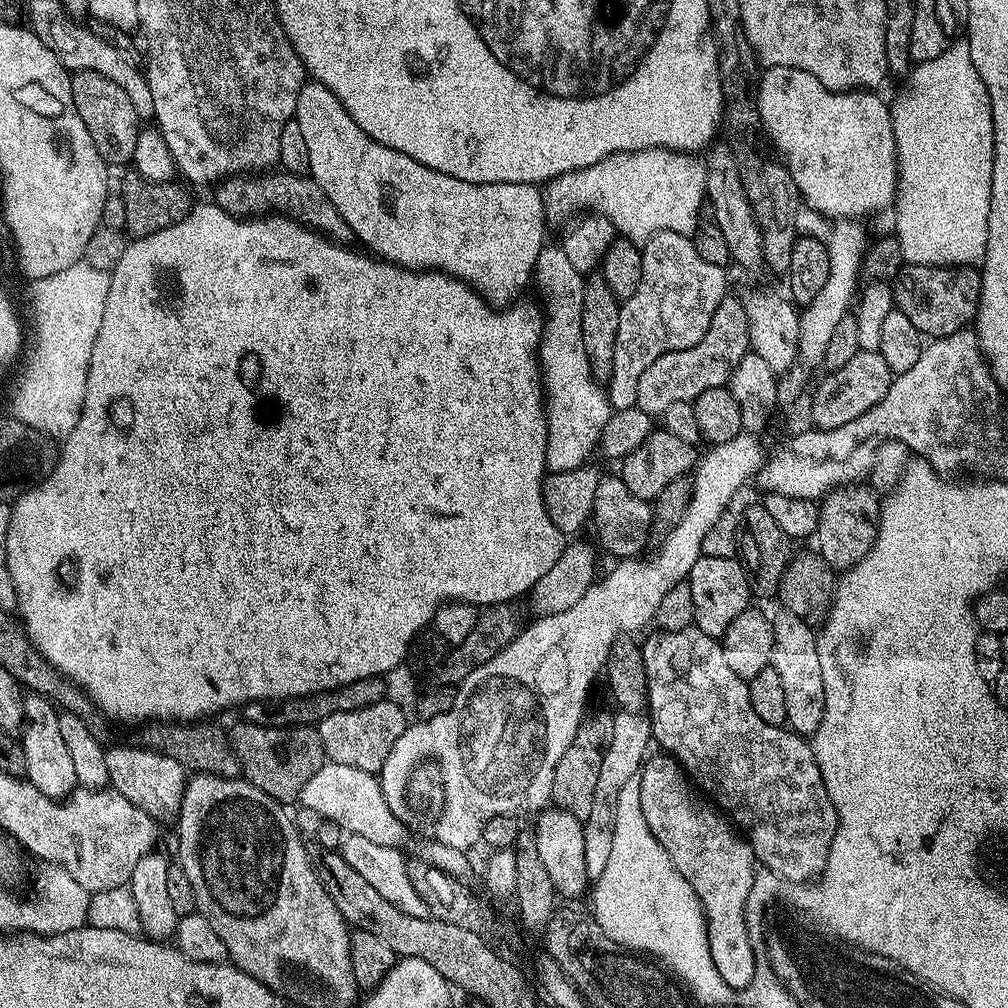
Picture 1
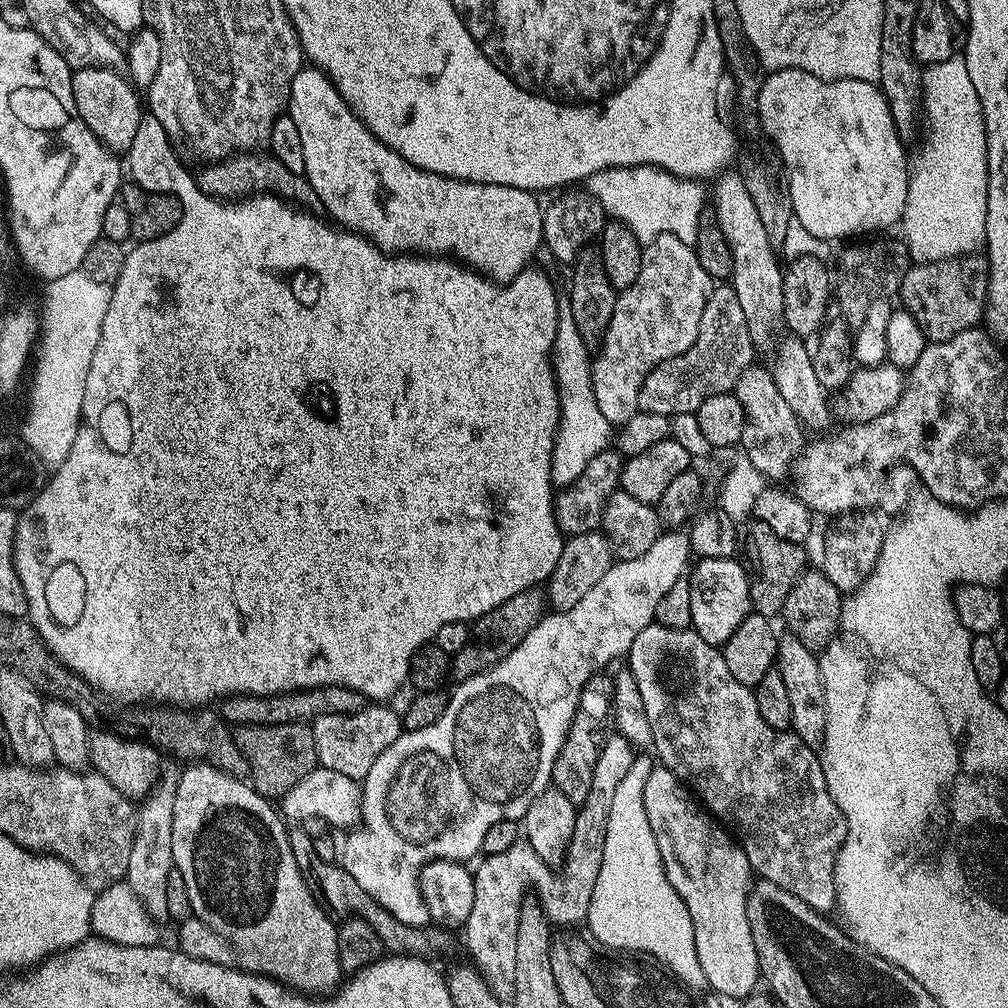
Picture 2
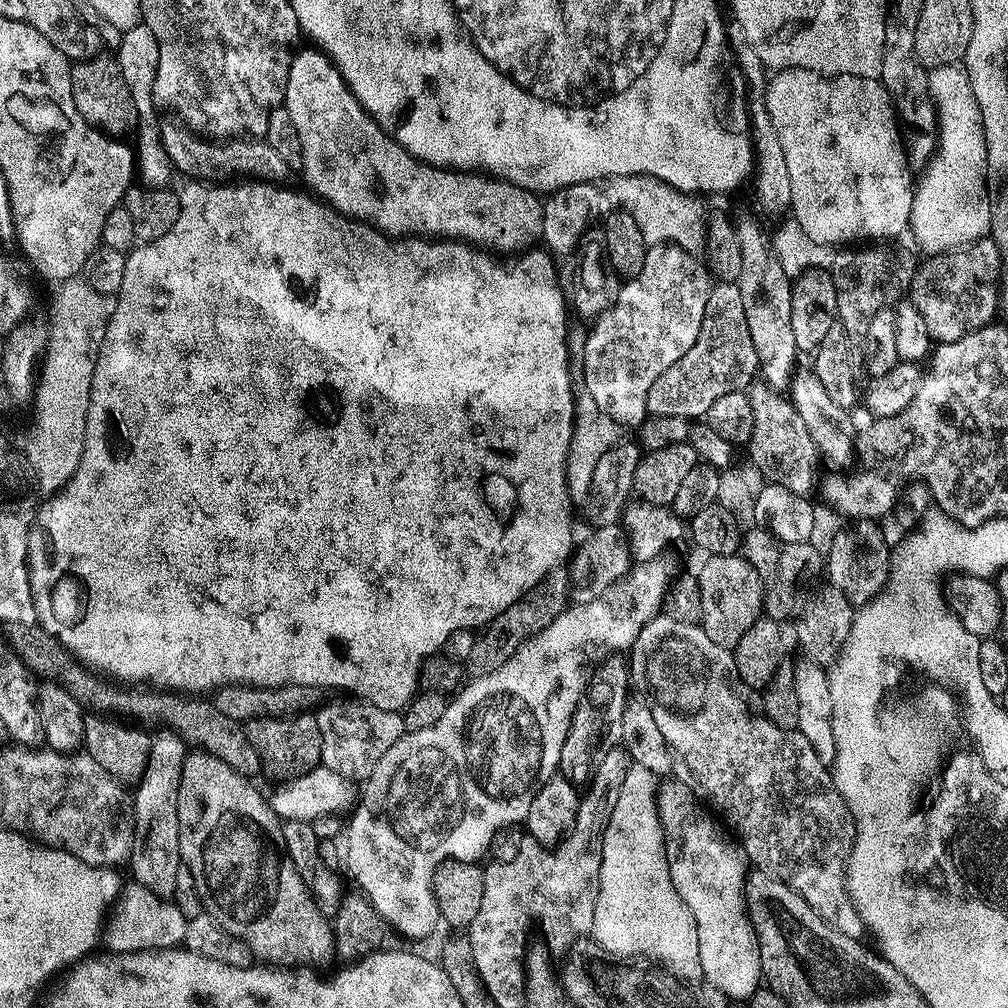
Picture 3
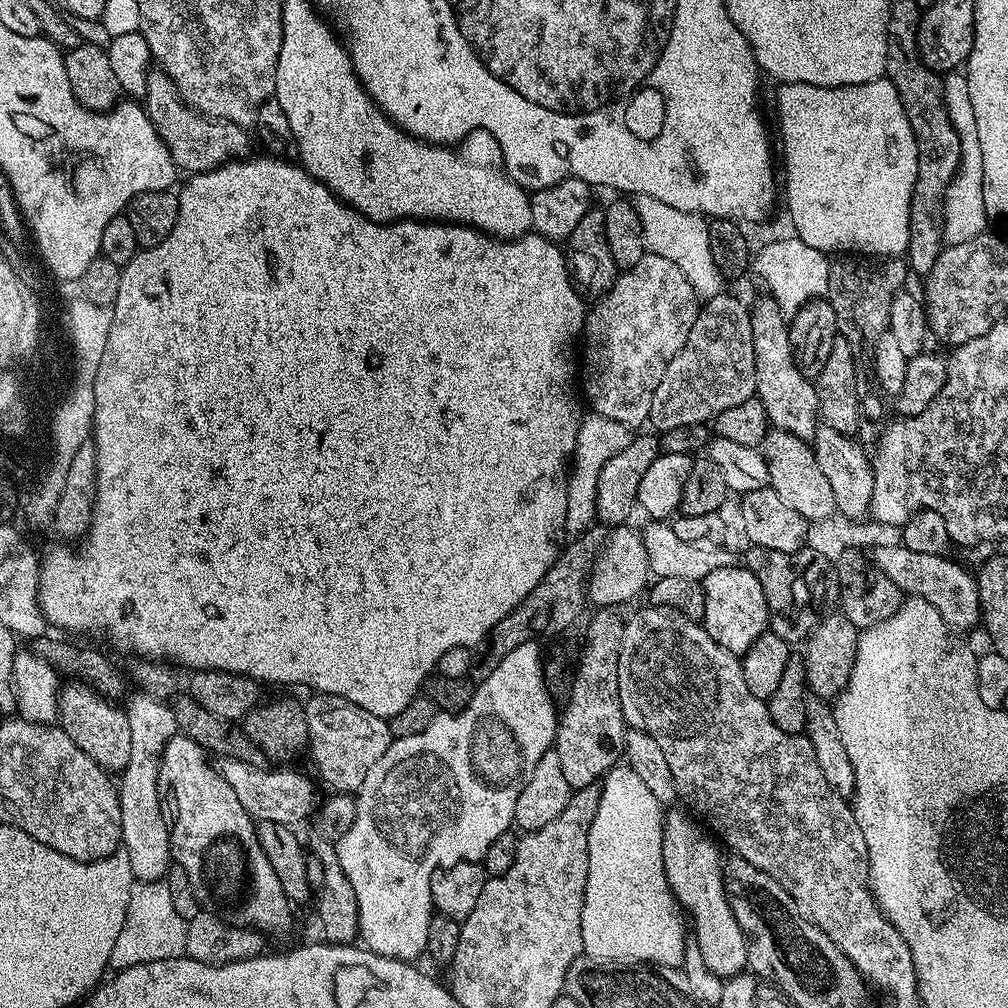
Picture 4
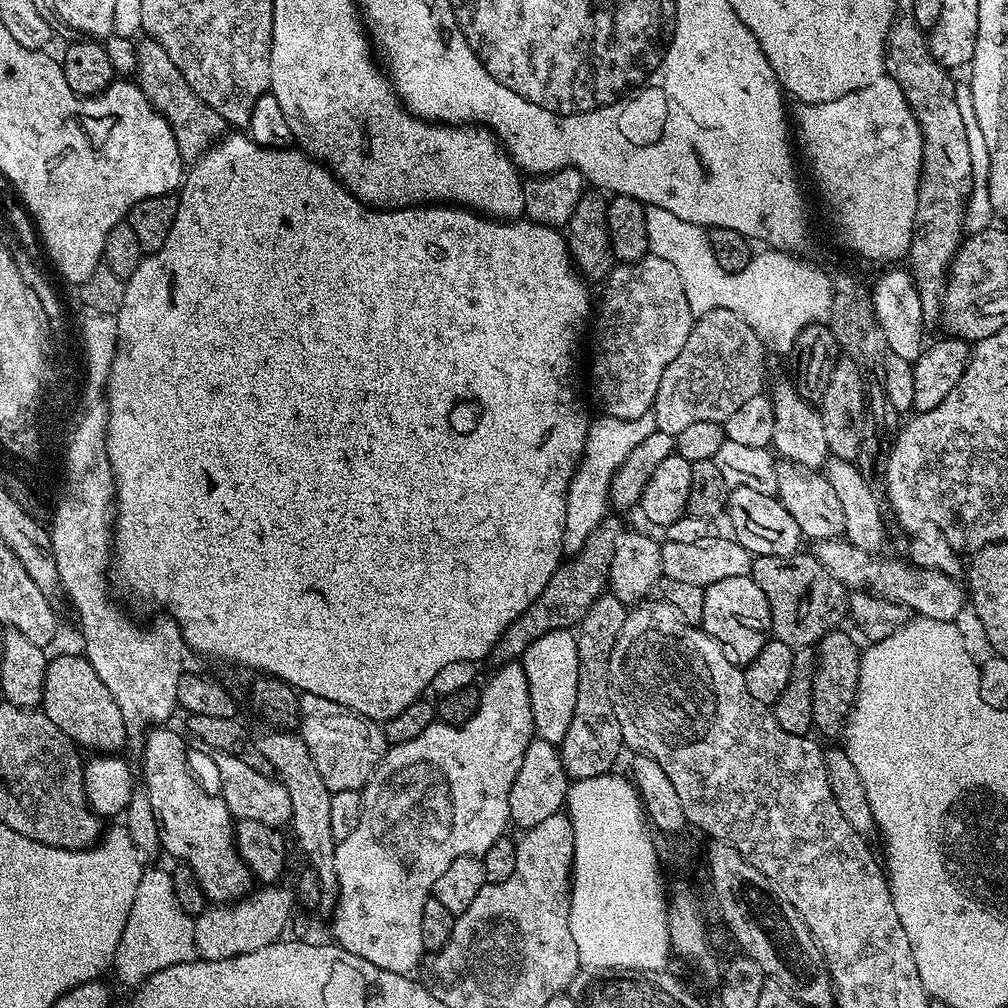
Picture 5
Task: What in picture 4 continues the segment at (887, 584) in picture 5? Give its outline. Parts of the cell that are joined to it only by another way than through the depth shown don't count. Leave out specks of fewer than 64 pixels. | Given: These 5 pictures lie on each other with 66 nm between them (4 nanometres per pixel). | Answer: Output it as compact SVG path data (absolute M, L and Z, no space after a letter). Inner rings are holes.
M884 544L881 548L873 550L871 563L879 572L886 574L886 578L890 578L890 582L894 582L894 586L898 586L901 593L930 602L930 606L938 610L938 614L948 623L949 628L964 630L960 628L972 628L975 624L977 627L982 617L976 577L971 571L968 573L962 565L947 560L948 558L944 554L918 554L903 546L891 548L890 545Z

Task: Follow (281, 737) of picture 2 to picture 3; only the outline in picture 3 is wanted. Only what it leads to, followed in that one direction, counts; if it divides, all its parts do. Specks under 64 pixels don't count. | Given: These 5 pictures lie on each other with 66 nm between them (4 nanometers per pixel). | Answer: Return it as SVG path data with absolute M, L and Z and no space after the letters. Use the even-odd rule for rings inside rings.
M311 711L282 718L250 720L243 725L243 730L250 746L254 746L258 754L263 775L268 775L272 782L293 780L321 767L322 738L318 734L316 717Z

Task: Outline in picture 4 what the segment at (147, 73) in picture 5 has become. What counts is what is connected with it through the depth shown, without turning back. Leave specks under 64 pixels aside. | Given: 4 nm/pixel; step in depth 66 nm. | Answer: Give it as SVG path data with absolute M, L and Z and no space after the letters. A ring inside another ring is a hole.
M162 70L150 72L148 89L142 103L150 122L154 122L154 130L158 130L158 134L164 139L164 145L170 150L170 158L181 173L209 172L222 167L229 160L238 160L249 155L249 129L229 120L213 120L212 117L196 111L180 97L180 91Z

